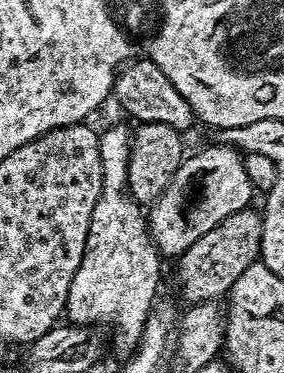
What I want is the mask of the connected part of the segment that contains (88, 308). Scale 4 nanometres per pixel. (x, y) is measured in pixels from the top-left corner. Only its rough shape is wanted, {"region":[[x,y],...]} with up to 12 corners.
{"region":[[102,129],[101,194],[69,282],[72,324],[130,354],[159,288],[159,247],[131,197],[133,132]]}

